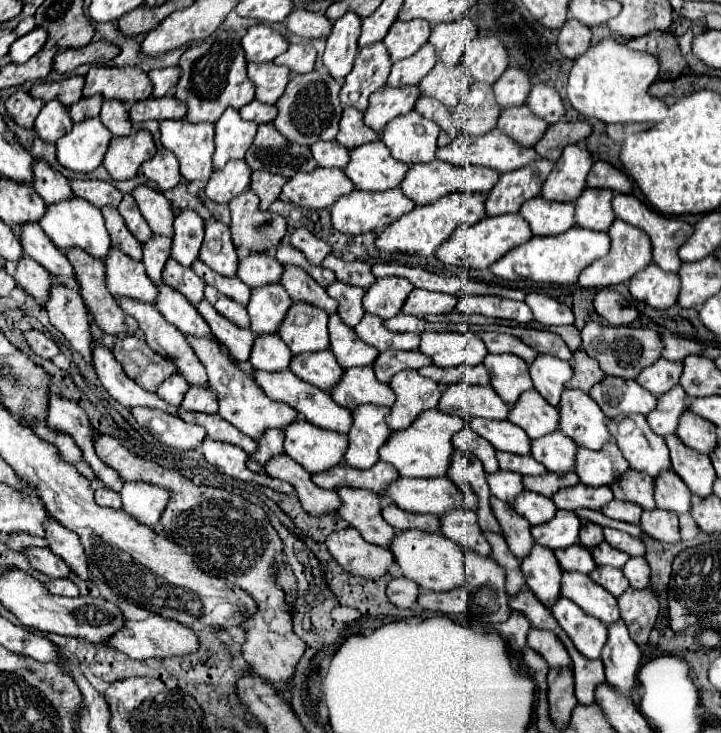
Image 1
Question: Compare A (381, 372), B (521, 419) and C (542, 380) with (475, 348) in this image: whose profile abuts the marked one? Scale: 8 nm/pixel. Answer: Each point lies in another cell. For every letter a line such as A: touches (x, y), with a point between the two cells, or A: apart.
A: touches (426, 355)
B: apart
C: apart

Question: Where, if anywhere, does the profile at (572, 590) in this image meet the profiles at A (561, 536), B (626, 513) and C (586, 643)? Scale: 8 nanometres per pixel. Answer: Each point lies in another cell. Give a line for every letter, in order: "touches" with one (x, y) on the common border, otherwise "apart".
A: apart
B: apart
C: touches (583, 609)

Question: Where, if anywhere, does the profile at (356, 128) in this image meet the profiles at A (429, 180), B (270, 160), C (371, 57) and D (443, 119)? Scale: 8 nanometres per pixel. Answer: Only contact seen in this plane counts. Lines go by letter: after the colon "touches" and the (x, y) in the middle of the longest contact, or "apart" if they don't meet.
A: apart
B: apart
C: touches (354, 107)
D: apart

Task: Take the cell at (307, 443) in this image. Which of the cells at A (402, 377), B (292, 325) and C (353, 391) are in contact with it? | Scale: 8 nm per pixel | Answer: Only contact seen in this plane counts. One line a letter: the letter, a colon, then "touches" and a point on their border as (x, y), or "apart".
A: apart
B: apart
C: apart

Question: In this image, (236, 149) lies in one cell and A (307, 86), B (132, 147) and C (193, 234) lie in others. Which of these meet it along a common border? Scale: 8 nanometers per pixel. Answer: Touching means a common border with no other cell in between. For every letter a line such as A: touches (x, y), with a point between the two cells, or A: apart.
A: apart
B: apart
C: apart

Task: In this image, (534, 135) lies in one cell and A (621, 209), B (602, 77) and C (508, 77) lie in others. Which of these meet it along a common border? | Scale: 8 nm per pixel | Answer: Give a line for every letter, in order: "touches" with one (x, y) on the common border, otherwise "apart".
A: apart
B: apart
C: touches (513, 106)

